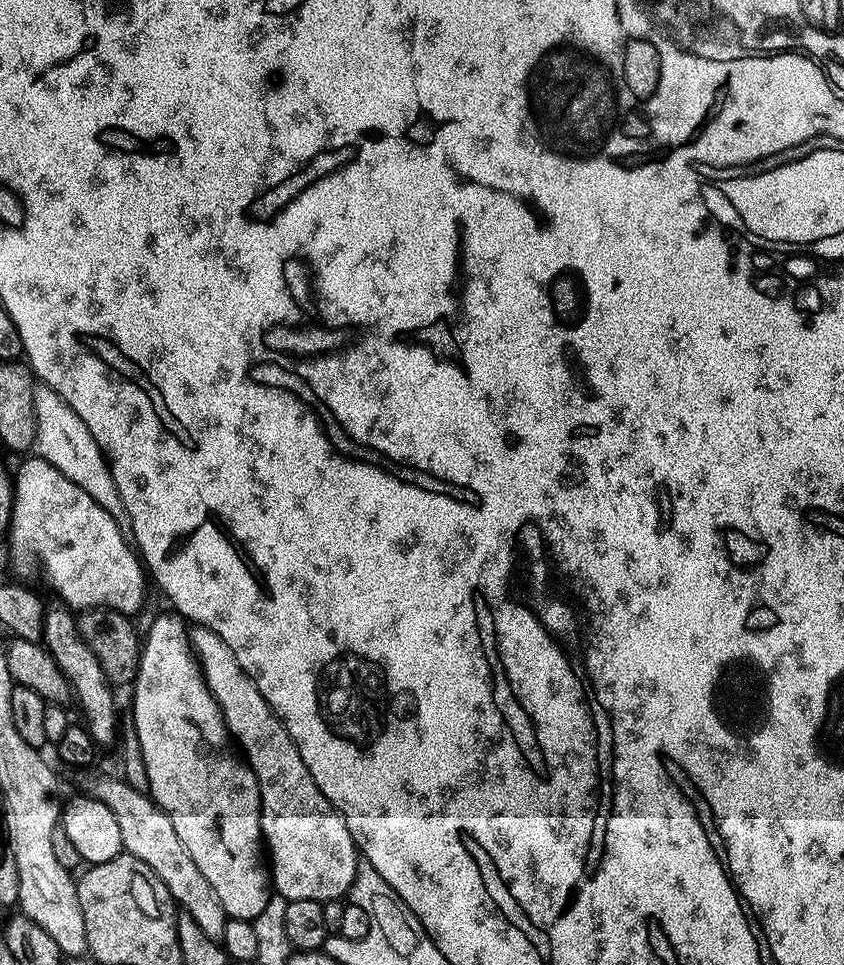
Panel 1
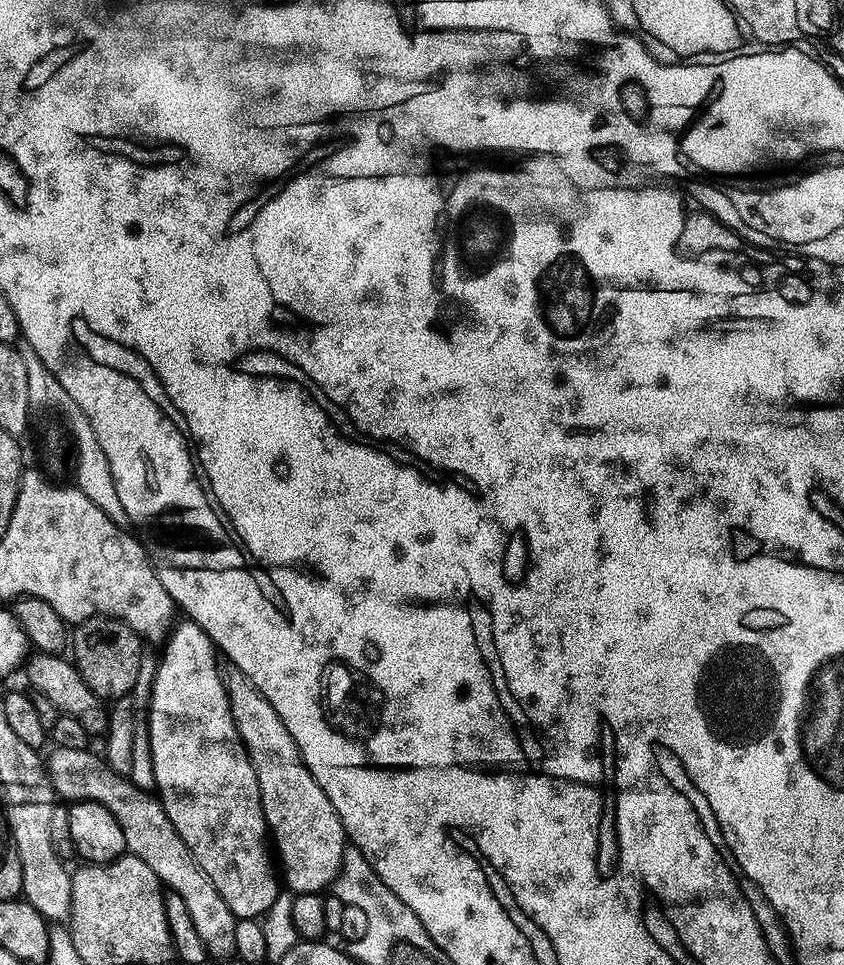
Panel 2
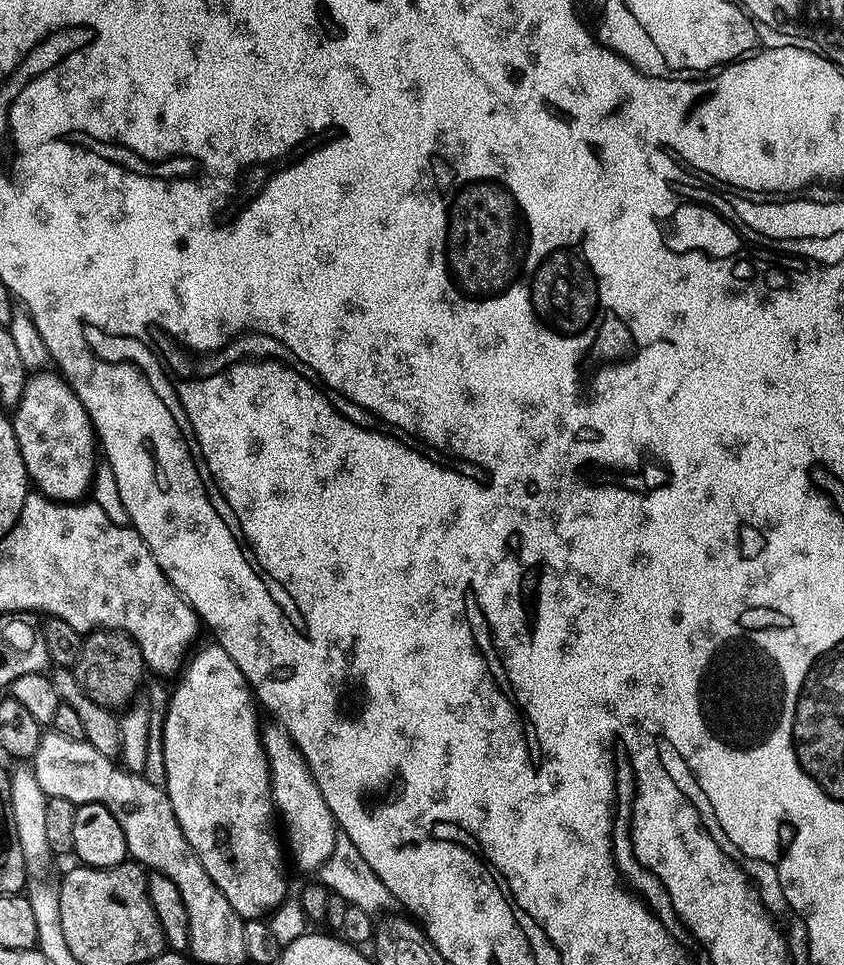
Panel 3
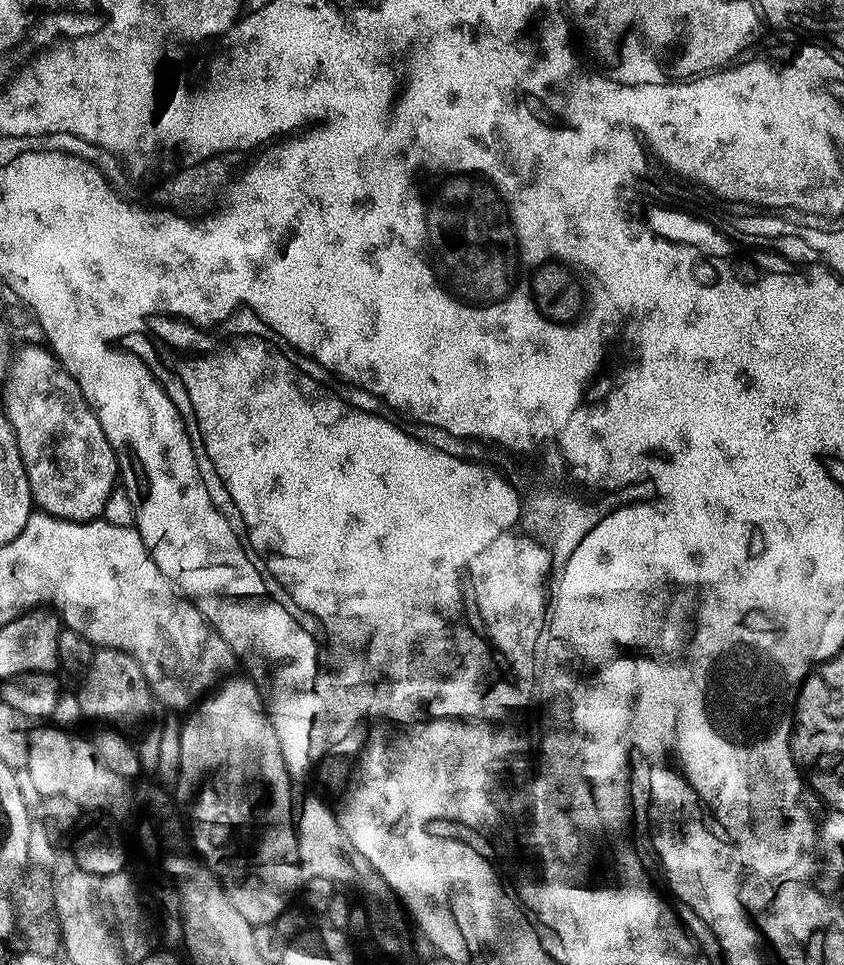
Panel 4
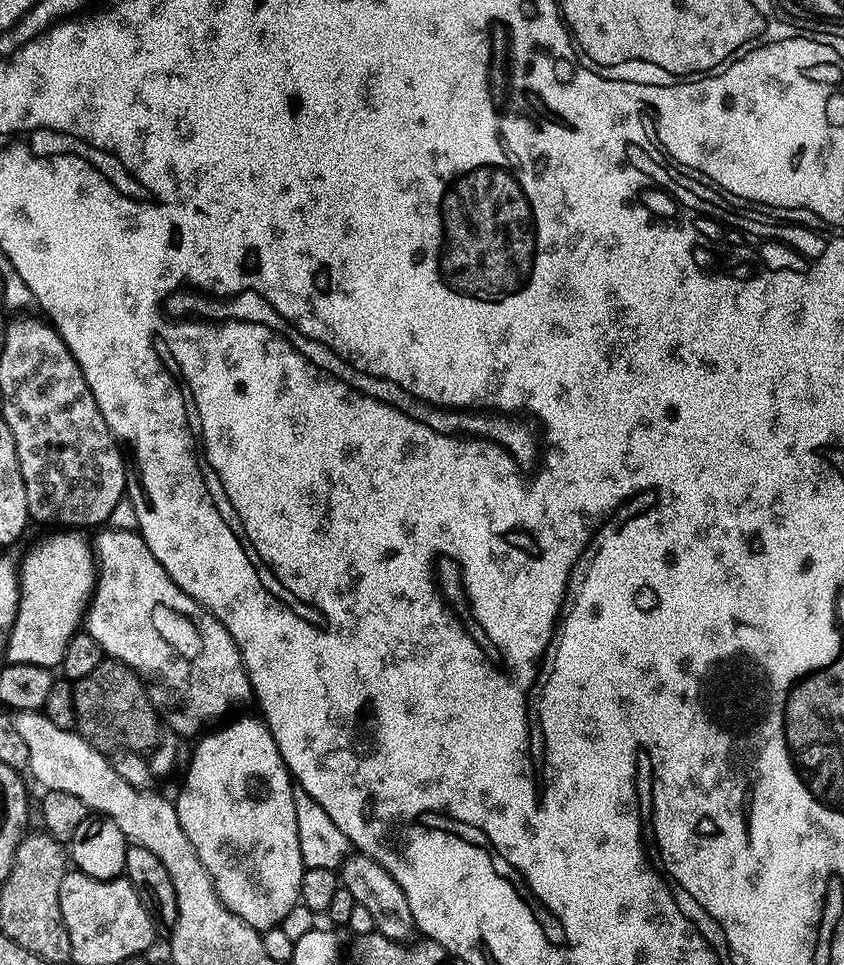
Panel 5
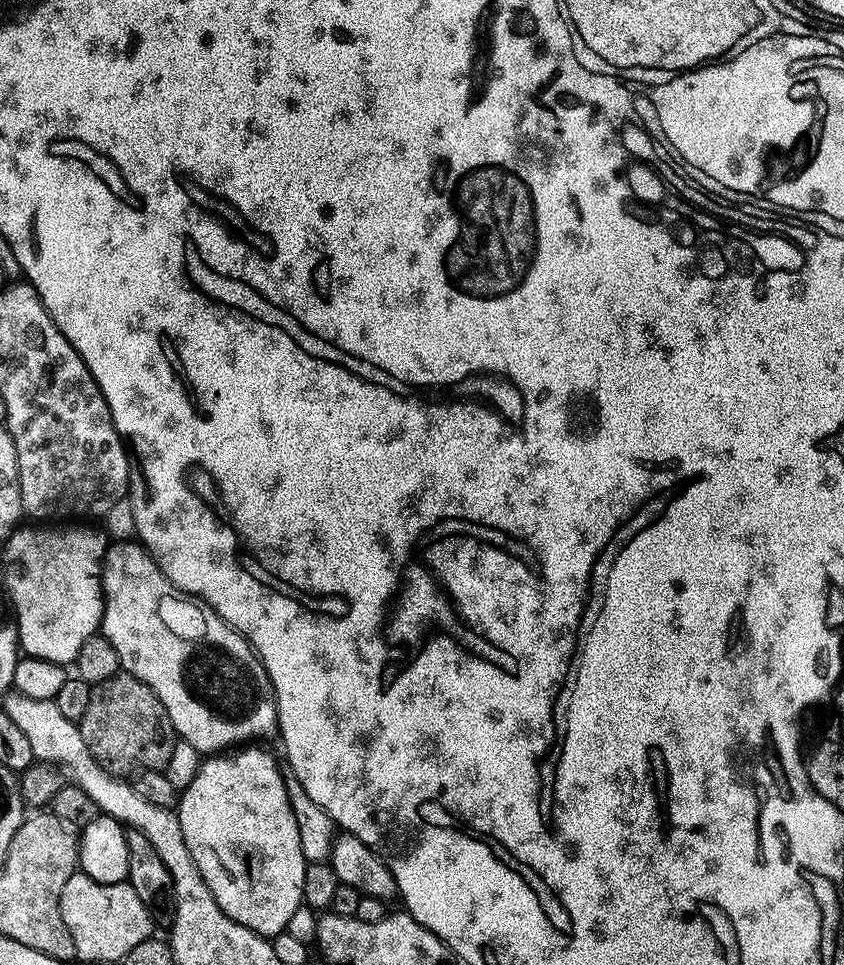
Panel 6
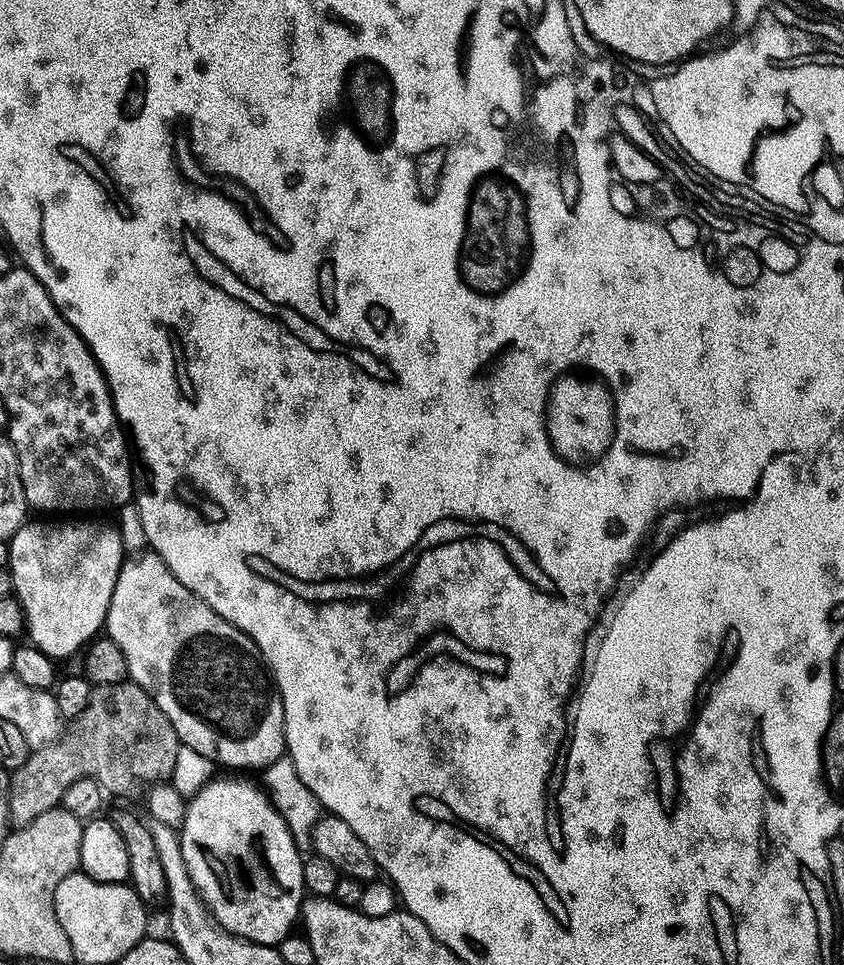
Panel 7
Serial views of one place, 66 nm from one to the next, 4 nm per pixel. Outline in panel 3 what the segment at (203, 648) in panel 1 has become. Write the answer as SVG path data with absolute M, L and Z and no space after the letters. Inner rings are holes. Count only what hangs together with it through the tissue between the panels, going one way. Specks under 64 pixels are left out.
M279 726L265 727L262 739L270 770L272 803L278 813L282 832L288 835L287 851L288 848L292 851L292 856L302 871L315 873L324 865L326 858L330 858L330 850L334 850L338 835L336 819L330 814L322 798L322 790L318 790L303 754L296 749L296 743L292 741L287 730Z

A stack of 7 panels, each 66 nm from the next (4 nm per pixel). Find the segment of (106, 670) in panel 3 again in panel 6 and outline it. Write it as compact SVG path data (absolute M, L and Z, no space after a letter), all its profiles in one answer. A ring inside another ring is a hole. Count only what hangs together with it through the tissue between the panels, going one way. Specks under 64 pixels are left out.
M123 670L106 678L106 682L92 685L90 706L86 706L78 727L100 767L121 778L131 777L143 769L167 769L170 754L178 743L166 706L162 706L158 694L146 682Z

